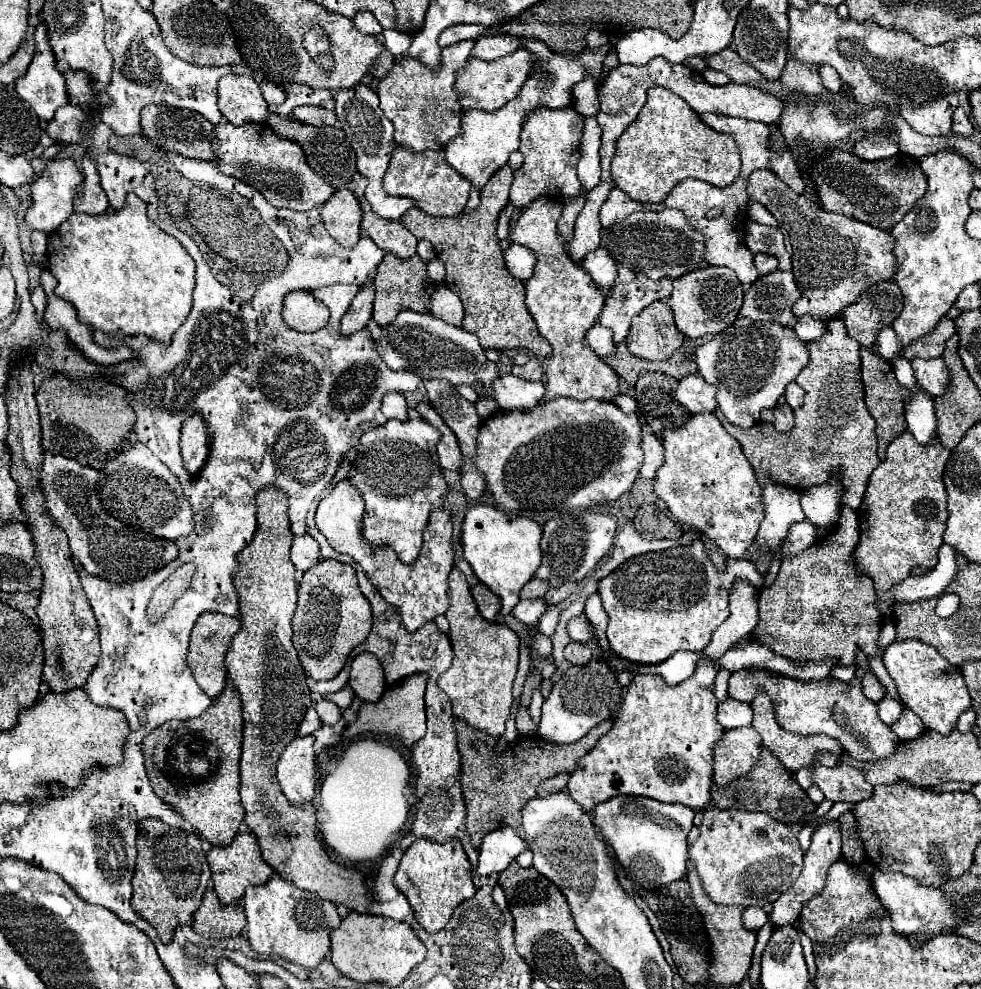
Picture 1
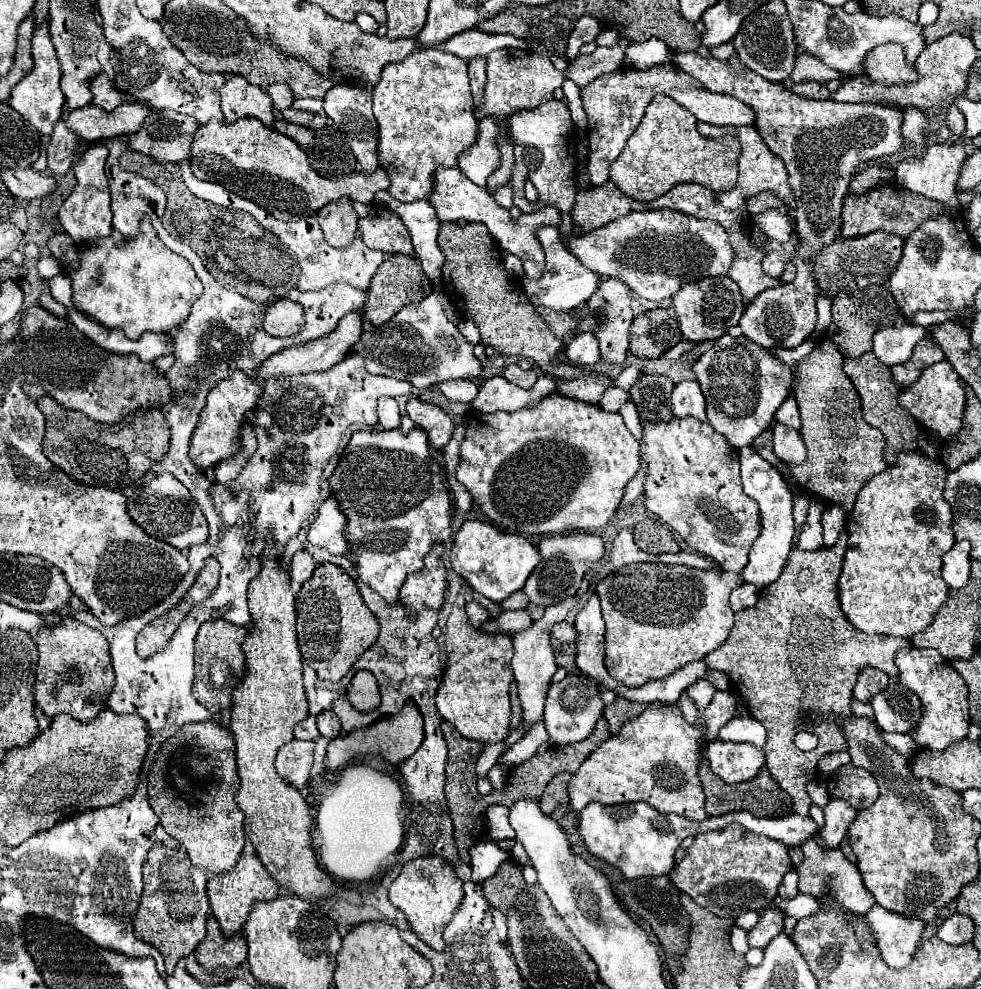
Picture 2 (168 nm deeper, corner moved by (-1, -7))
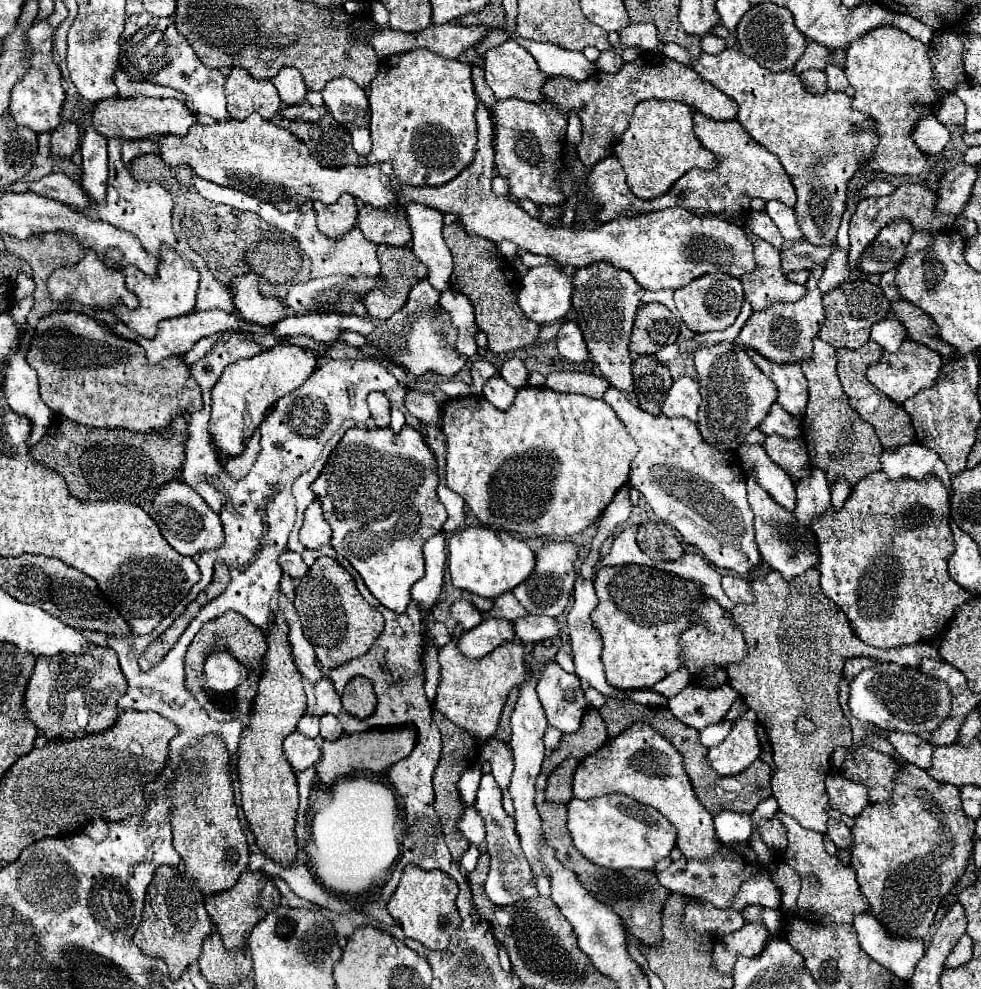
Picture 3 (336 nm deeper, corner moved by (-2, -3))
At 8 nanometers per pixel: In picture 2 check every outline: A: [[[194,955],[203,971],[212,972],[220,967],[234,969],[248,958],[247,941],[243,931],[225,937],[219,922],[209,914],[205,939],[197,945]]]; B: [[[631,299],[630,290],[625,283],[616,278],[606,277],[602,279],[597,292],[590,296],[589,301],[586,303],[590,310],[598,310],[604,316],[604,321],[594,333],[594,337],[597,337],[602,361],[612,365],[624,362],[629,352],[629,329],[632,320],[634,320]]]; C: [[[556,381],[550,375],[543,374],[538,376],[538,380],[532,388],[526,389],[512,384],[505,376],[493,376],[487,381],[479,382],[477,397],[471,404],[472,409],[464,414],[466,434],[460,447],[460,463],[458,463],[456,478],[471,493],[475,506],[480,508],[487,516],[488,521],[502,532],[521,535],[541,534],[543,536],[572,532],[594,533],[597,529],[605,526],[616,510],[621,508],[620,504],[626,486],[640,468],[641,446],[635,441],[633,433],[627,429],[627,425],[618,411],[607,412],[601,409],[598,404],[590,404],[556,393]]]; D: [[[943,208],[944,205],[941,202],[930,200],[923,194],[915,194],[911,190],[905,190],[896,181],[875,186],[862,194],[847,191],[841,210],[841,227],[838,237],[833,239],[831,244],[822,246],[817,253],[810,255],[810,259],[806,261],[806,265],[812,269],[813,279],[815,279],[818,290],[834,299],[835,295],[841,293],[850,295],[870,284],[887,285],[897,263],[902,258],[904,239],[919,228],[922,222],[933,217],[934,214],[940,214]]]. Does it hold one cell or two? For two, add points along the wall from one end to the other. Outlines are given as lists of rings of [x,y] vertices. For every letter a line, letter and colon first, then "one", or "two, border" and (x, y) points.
A: one
B: one
C: two, border (555, 393), (549, 393), (534, 406), (526, 406), (511, 412), (490, 413), (472, 409)
D: two, border (839, 234), (844, 237), (852, 237), (881, 230), (904, 238)

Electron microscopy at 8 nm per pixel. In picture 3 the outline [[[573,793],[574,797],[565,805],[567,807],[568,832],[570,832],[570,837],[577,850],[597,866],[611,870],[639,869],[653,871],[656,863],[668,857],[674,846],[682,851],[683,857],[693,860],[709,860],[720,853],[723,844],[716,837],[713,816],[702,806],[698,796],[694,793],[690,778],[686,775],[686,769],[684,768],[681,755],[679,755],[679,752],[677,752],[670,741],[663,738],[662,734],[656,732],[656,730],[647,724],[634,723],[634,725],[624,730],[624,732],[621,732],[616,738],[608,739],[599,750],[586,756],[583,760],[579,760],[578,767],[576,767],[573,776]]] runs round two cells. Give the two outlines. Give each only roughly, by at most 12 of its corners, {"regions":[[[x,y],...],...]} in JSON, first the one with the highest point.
{"regions":[[[634,723],[579,760],[575,798],[629,796],[676,829],[683,857],[720,853],[681,755]],[[572,797],[567,828],[597,866],[653,871],[675,846],[658,810]]]}

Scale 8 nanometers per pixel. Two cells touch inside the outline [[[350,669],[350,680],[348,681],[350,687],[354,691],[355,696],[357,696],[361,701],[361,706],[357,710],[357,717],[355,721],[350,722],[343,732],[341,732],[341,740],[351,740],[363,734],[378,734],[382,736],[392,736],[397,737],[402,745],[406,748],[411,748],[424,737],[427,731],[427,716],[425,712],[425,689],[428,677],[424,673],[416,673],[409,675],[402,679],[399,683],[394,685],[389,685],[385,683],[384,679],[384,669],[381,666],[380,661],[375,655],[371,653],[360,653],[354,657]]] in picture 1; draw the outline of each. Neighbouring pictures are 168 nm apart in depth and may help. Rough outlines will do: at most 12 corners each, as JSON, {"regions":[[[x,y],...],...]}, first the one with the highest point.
{"regions":[[[371,653],[354,657],[350,687],[362,702],[381,699],[387,684]],[[416,673],[362,702],[341,740],[397,737],[411,748],[427,731],[428,677]]]}

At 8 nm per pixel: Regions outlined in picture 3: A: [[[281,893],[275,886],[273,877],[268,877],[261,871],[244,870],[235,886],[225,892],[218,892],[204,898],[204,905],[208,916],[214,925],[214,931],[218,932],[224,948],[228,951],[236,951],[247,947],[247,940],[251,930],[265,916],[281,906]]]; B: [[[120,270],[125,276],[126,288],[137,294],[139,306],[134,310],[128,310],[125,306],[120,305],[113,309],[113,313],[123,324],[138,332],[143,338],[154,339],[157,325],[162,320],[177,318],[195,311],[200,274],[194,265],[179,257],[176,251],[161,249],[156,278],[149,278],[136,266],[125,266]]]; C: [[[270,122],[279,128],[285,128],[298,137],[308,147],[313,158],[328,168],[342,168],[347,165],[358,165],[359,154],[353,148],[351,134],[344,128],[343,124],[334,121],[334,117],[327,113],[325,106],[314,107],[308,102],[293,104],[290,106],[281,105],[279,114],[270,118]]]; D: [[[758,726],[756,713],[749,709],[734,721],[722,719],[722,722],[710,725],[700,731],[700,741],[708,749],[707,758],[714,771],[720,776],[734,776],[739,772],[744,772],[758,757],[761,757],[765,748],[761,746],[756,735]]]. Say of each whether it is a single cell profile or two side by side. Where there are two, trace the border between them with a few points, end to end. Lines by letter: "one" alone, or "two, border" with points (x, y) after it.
A: one
B: one
C: two, border (327, 113), (324, 113), (316, 121), (311, 122), (287, 119), (278, 115)
D: two, border (732, 721), (731, 728), (723, 740), (708, 749)

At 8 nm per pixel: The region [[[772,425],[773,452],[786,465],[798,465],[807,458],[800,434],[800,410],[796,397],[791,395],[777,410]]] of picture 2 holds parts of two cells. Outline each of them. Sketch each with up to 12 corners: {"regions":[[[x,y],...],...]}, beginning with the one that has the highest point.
{"regions":[[[791,395],[781,404],[774,421],[800,431],[800,410]],[[774,422],[773,452],[786,465],[807,458],[800,431]]]}

